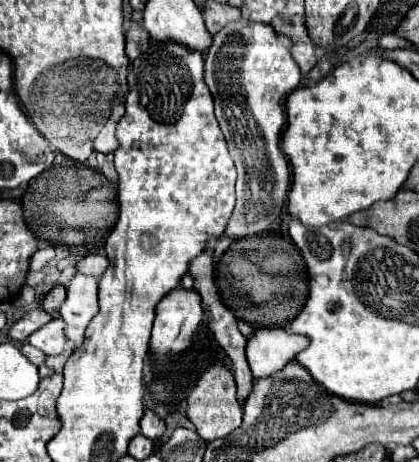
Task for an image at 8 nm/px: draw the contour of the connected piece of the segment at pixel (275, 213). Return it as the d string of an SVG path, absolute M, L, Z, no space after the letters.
M235 20L235 24L227 24L225 28L221 28L221 32L217 32L217 36L213 36L213 46L209 48L205 58L205 84L215 98L215 116L219 120L221 132L229 146L229 154L239 172L237 204L223 232L223 236L227 238L243 238L263 232L265 226L271 226L279 218L285 206L291 174L289 174L289 162L281 152L279 140L281 140L281 128L285 124L287 96L299 86L299 82L301 82L301 72L291 56L291 42L279 36L273 28L269 28L269 24Z

